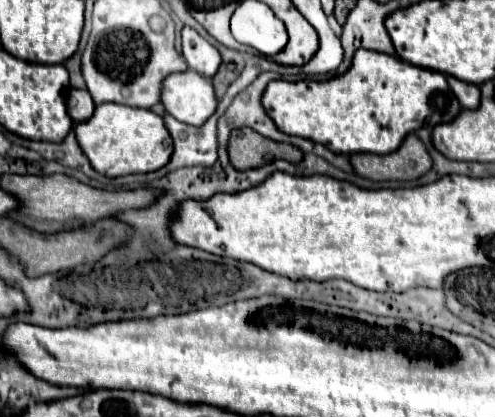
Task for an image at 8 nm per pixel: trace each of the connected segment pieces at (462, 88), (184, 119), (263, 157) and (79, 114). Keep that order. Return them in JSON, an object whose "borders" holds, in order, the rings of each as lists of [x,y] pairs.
{"borders":[[[[447,77],[447,83],[451,85],[451,91],[455,93],[455,97],[459,97],[459,103],[463,105],[463,109],[475,109],[479,105],[479,87],[473,85],[473,83],[465,83],[465,81],[459,81],[455,77]]],[[[193,69],[173,73],[163,81],[161,103],[169,115],[187,125],[203,125],[217,107],[211,81]]],[[[249,127],[233,129],[227,145],[229,161],[235,169],[245,171],[273,161],[273,141],[261,137]]],[[[71,89],[67,97],[67,113],[75,123],[87,121],[95,111],[93,99],[85,89]]]]}

